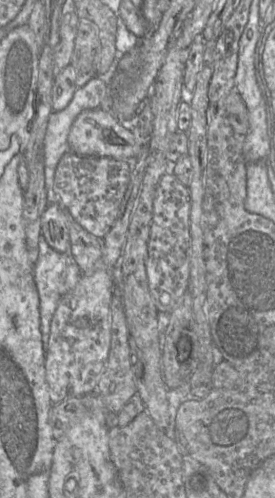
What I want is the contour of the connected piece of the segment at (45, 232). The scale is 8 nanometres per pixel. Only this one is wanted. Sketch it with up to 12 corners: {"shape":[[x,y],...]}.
{"shape":[[50,203],[41,217],[41,236],[68,253],[67,210]]}

